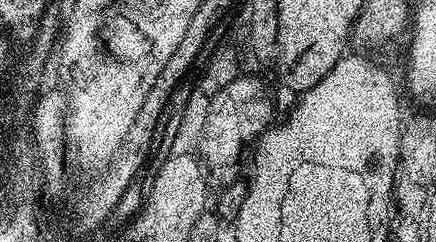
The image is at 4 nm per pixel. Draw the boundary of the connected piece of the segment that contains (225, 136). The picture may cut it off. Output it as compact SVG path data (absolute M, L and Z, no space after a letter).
M239 74L232 83L207 102L206 115L200 131L201 160L210 168L226 167L242 153L244 147L255 142L273 124L274 95L269 85L254 75Z

